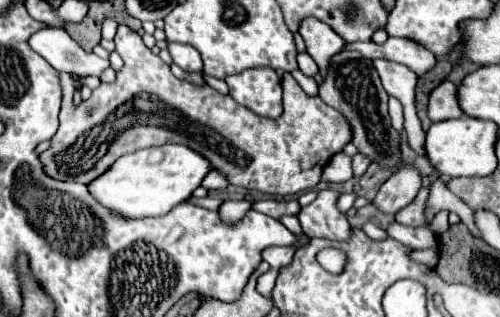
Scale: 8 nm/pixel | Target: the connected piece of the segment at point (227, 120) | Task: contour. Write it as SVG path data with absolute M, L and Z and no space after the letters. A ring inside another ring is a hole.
M123 24L115 34L115 44L119 54L127 54L127 56L121 56L125 64L117 72L115 82L111 84L101 82L93 90L89 100L83 100L81 104L75 106L71 102L71 94L67 88L67 76L59 76L61 88L67 90L61 102L59 128L51 138L51 146L39 154L39 160L43 162L43 172L55 180L89 184L95 178L99 178L99 174L103 174L123 154L133 154L135 150L177 142L177 144L191 146L203 156L209 156L209 162L213 164L213 168L221 170L229 178L229 182L235 186L259 190L265 194L287 196L287 194L299 194L301 190L315 188L321 182L325 164L335 154L343 152L343 148L351 142L351 126L343 118L343 114L327 106L319 96L307 96L289 72L285 72L281 78L283 114L277 120L267 120L263 116L251 114L251 110L247 110L245 106L239 106L231 96L223 96L211 86L193 86L191 82L175 78L169 66L143 44L141 36Z

